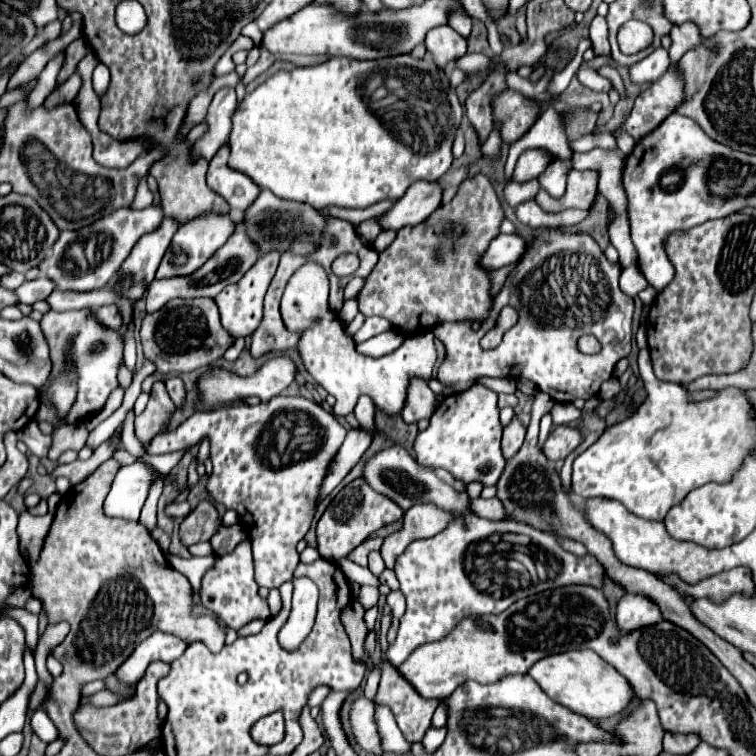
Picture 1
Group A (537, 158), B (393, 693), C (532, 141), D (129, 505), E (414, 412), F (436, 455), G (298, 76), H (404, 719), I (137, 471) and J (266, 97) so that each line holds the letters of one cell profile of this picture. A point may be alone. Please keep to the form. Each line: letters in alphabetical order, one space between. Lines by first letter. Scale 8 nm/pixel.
A
B H
C
D I
E
F
G J

